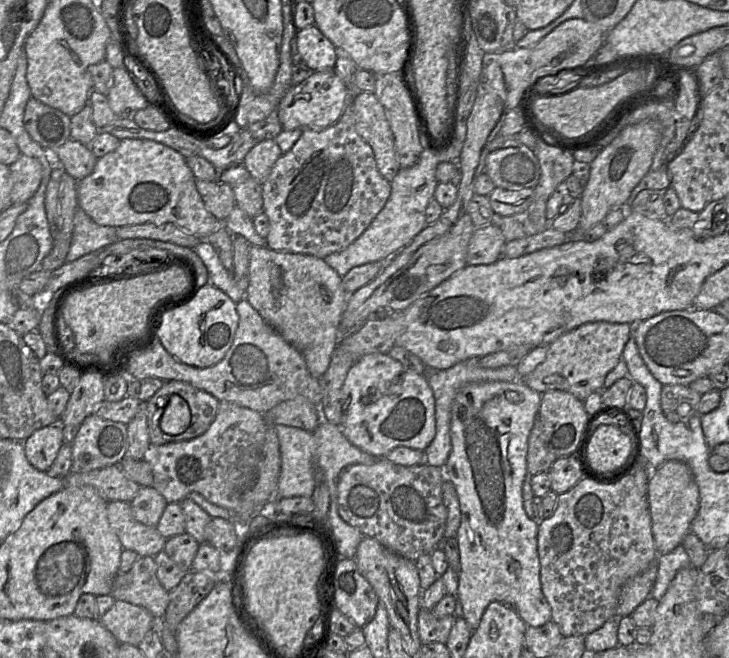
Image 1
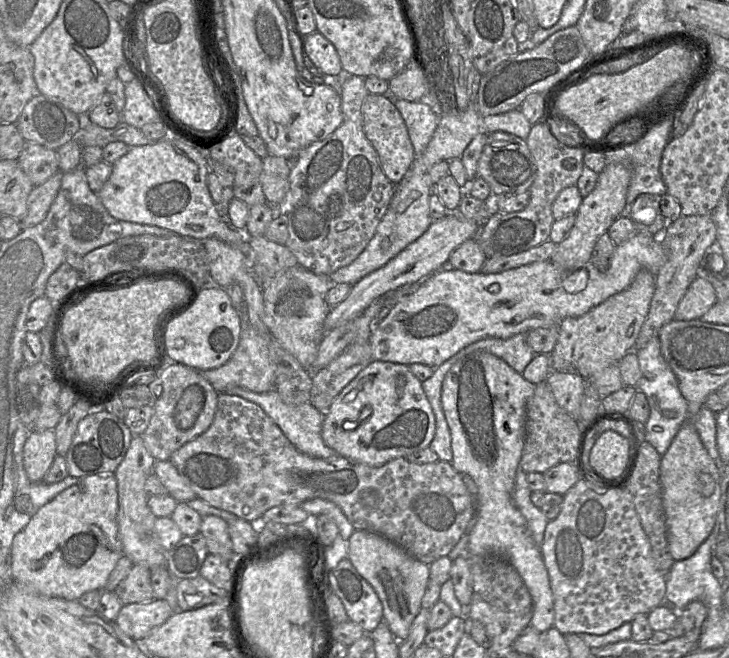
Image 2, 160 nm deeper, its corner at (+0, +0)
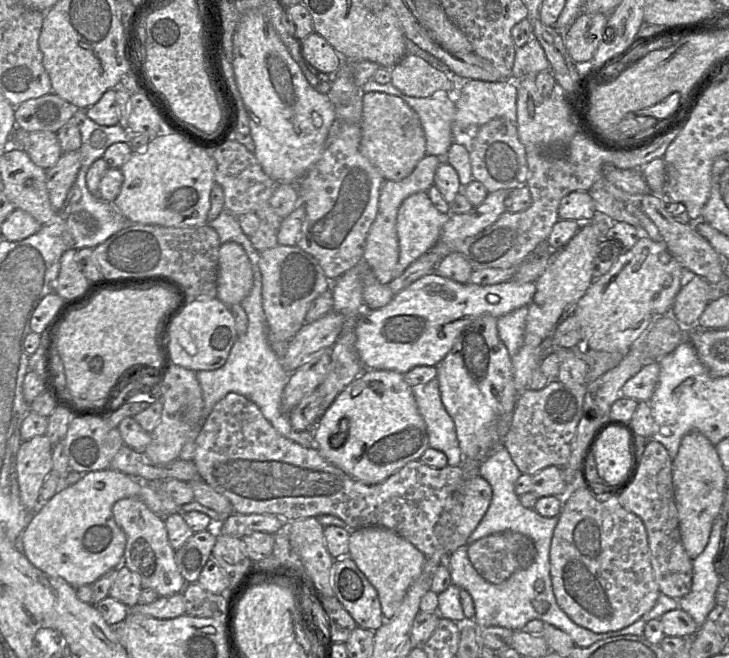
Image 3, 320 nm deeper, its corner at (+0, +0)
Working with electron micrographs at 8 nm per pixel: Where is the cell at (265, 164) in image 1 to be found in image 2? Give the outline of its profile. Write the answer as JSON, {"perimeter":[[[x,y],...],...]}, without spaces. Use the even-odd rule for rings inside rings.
{"perimeter":[[[268,154],[262,159],[260,184],[266,200],[271,205],[278,205],[289,190],[291,165],[284,157]]]}

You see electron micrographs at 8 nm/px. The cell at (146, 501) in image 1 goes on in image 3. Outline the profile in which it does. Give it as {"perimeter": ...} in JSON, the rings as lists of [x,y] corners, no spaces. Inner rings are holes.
{"perimeter":[[[111,468],[96,470],[84,473],[84,476],[77,481],[76,483],[66,487],[60,492],[55,493],[47,502],[43,505],[40,505],[39,510],[33,515],[32,520],[27,525],[27,527],[21,533],[21,539],[23,542],[23,554],[26,558],[39,570],[47,573],[48,575],[54,577],[60,577],[67,581],[73,588],[85,584],[92,584],[98,578],[100,578],[105,572],[110,569],[117,569],[123,563],[123,555],[126,544],[126,536],[121,528],[115,523],[112,515],[112,507],[117,500],[128,498],[128,497],[137,497],[140,499],[153,513],[160,514],[162,508],[162,501],[160,496],[148,485],[148,481],[142,477],[135,477],[125,474],[123,472],[113,470]]]}

